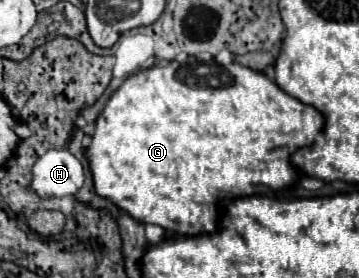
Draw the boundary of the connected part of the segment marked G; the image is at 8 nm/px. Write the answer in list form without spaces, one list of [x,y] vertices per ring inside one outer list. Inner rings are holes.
[[[189,57],[187,61],[171,61],[167,67],[151,67],[145,71],[137,71],[131,77],[125,79],[125,83],[111,95],[107,101],[103,113],[99,115],[95,123],[95,133],[91,137],[91,145],[87,147],[87,159],[89,167],[93,167],[93,181],[95,181],[95,191],[101,197],[111,199],[117,207],[125,209],[131,217],[135,217],[141,223],[153,223],[163,227],[165,231],[173,231],[177,235],[203,235],[213,233],[219,229],[219,203],[225,203],[229,199],[239,199],[239,197],[249,197],[249,195],[265,195],[267,189],[277,191],[281,189],[281,181],[285,187],[291,187],[299,179],[299,169],[291,163],[291,157],[295,155],[297,147],[305,149],[309,147],[325,127],[325,117],[321,111],[317,111],[311,105],[301,103],[299,99],[287,95],[275,81],[267,79],[263,73],[253,71],[249,67],[243,67],[239,63],[229,63],[229,65],[219,65],[215,59],[201,63],[195,57]]]

